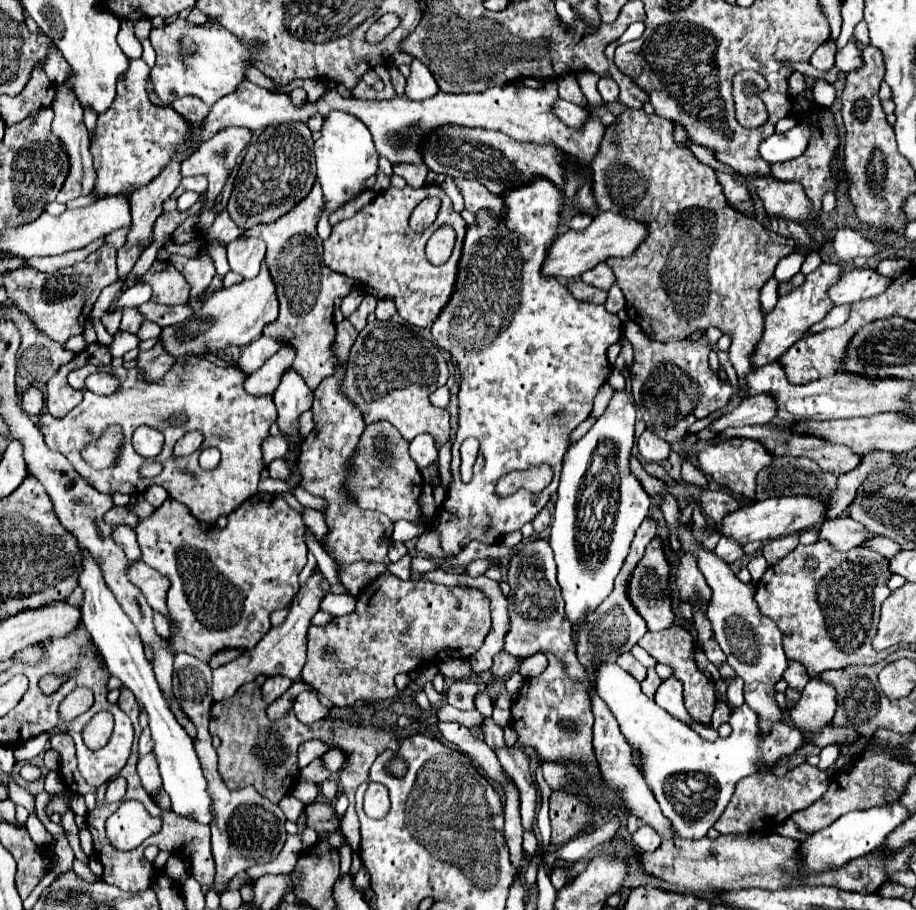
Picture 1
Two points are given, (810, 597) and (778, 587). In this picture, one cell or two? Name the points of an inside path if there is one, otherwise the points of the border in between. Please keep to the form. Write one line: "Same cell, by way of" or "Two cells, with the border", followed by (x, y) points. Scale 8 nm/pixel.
Same cell, by way of (798, 591)

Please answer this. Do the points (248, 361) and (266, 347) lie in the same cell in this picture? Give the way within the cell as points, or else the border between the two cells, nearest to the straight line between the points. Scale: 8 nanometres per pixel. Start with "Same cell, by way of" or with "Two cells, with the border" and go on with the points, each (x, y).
Same cell, by way of (257, 349)

